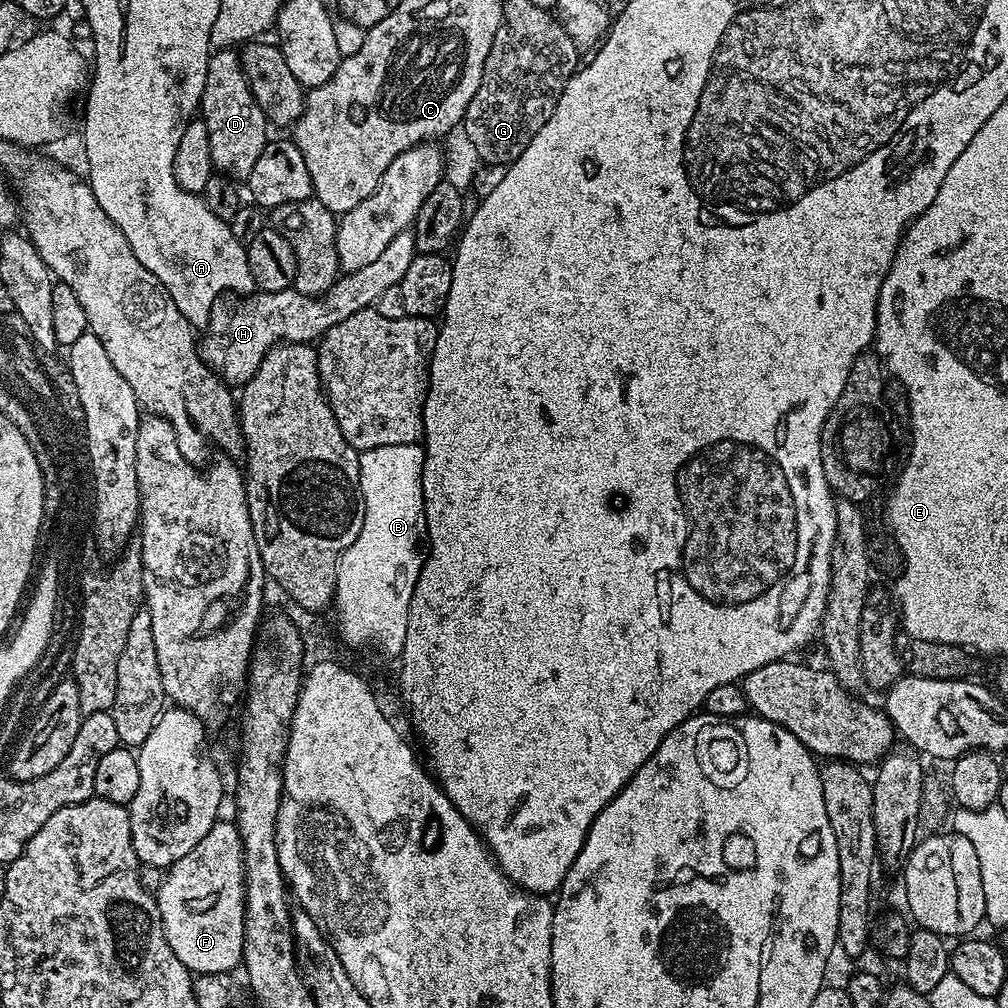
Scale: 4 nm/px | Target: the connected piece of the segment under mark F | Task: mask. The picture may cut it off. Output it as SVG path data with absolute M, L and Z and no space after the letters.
M218 822L190 854L178 858L163 876L164 881L160 889L155 889L154 895L166 942L170 942L170 950L174 950L178 962L182 962L189 972L205 976L228 974L231 968L239 969L244 958L244 855L242 838L235 823Z

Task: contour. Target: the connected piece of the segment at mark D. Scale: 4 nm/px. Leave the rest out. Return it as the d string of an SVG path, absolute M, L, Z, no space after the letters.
M227 47L213 51L209 55L206 86L200 99L198 112L206 122L206 130L210 134L210 158L213 169L232 178L247 178L250 170L254 170L254 162L258 158L258 154L262 154L262 150L270 142L270 135L268 136L270 125L264 116L262 106L258 106L258 102L254 98L250 82L246 78L244 67L240 61L239 51Z

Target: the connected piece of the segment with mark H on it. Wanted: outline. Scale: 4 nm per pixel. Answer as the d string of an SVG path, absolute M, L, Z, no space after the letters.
M405 230L394 234L394 239L390 241L390 246L382 250L382 254L375 262L370 262L362 266L362 270L341 275L328 288L322 296L307 296L297 292L295 288L287 288L281 292L262 292L245 295L237 302L233 308L228 308L228 300L221 298L212 307L212 318L208 321L208 327L199 341L200 359L208 363L209 368L229 386L243 386L247 380L254 378L258 366L264 361L264 356L272 348L281 342L299 342L301 344L312 344L319 341L325 332L330 330L330 326L338 326L342 322L363 308L373 307L378 298L378 294L388 290L390 286L400 285L402 278L406 274L406 269L410 262L418 255L416 243L411 231Z

